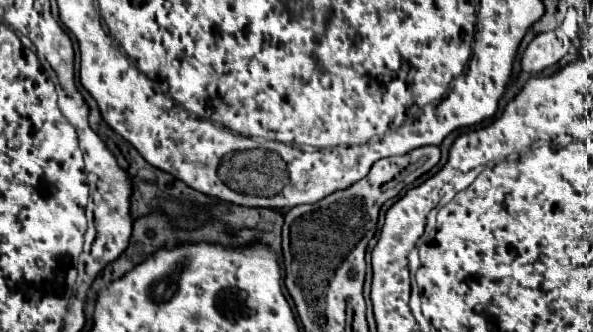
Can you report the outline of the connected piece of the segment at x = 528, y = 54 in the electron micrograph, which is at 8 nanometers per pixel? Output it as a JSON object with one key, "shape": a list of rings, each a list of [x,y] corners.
{"shape":[[[561,30],[539,34],[523,54],[523,72],[539,74],[541,70],[557,64],[569,52],[569,38]]]}

